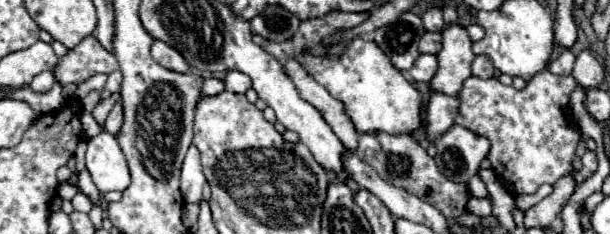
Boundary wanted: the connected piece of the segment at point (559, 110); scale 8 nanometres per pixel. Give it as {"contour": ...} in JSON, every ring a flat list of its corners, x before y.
{"contour":[[538,72,522,90,504,86,496,78,482,80,470,76,460,92,456,124,492,142,488,160,512,194,534,194,542,184,554,184,560,176,574,170,572,162,582,138,570,118,570,94,574,88,574,78,552,72]]}

